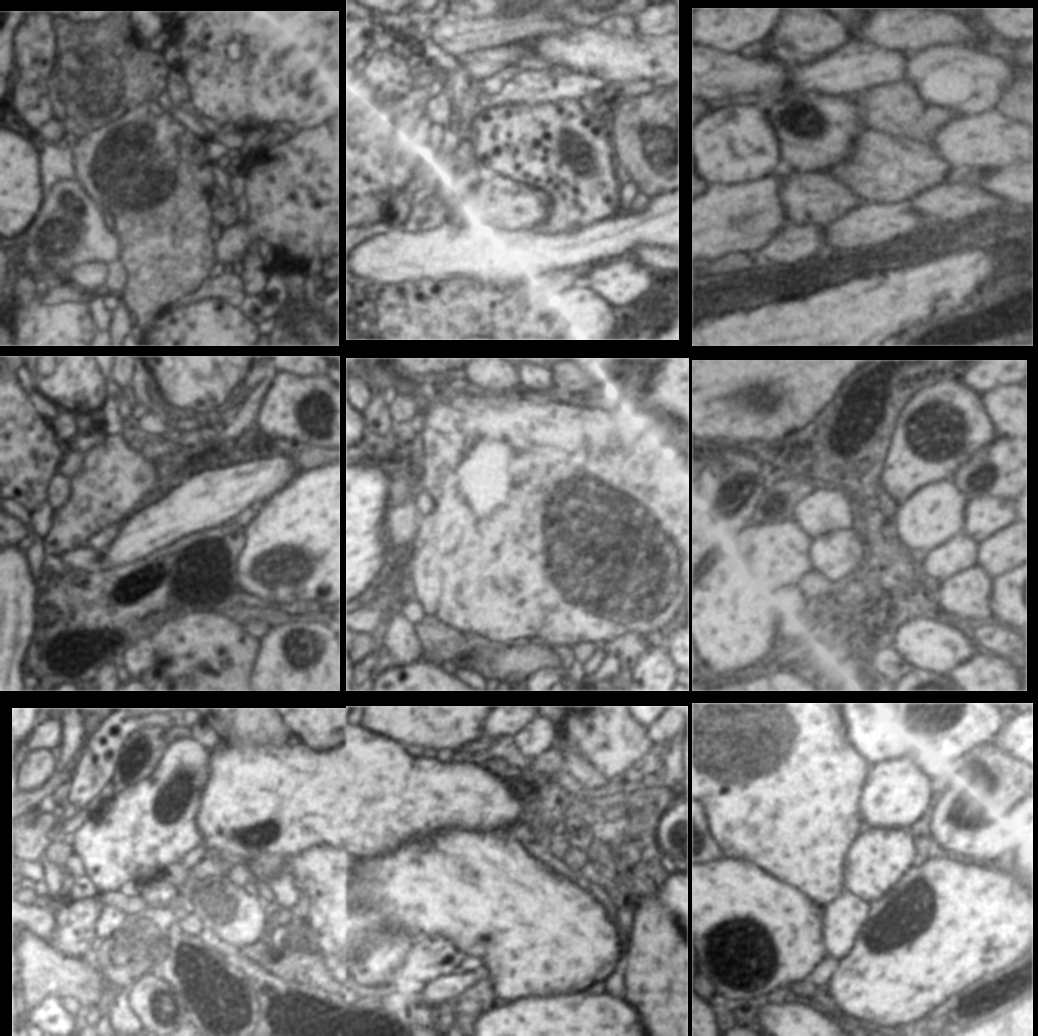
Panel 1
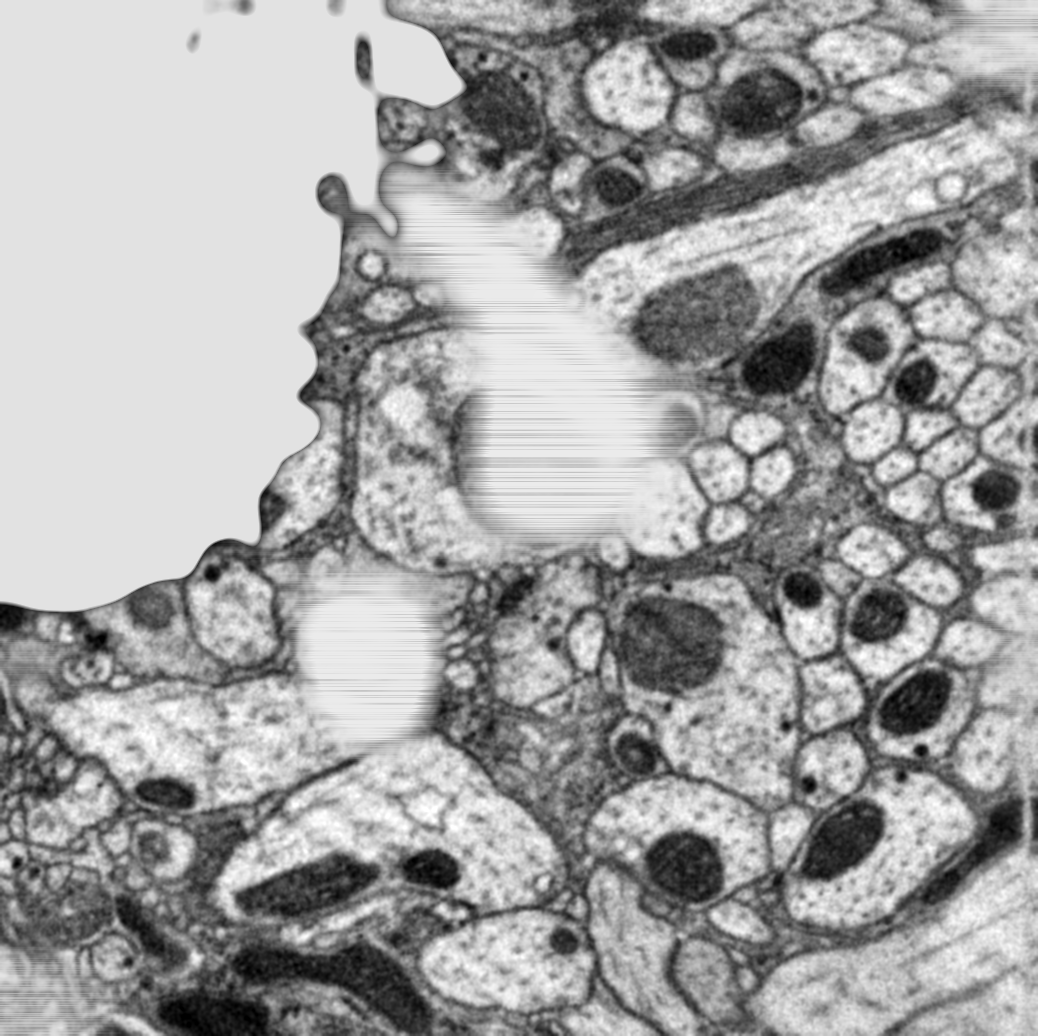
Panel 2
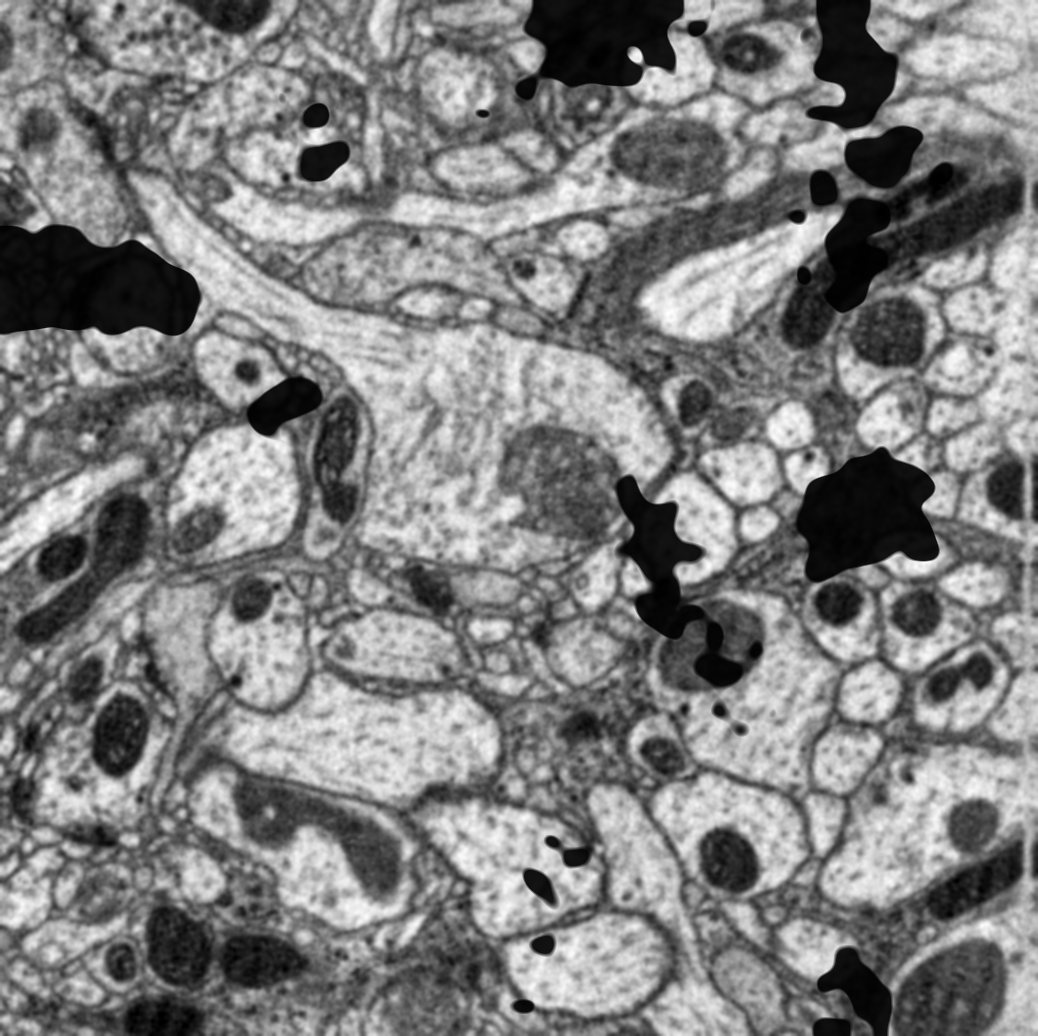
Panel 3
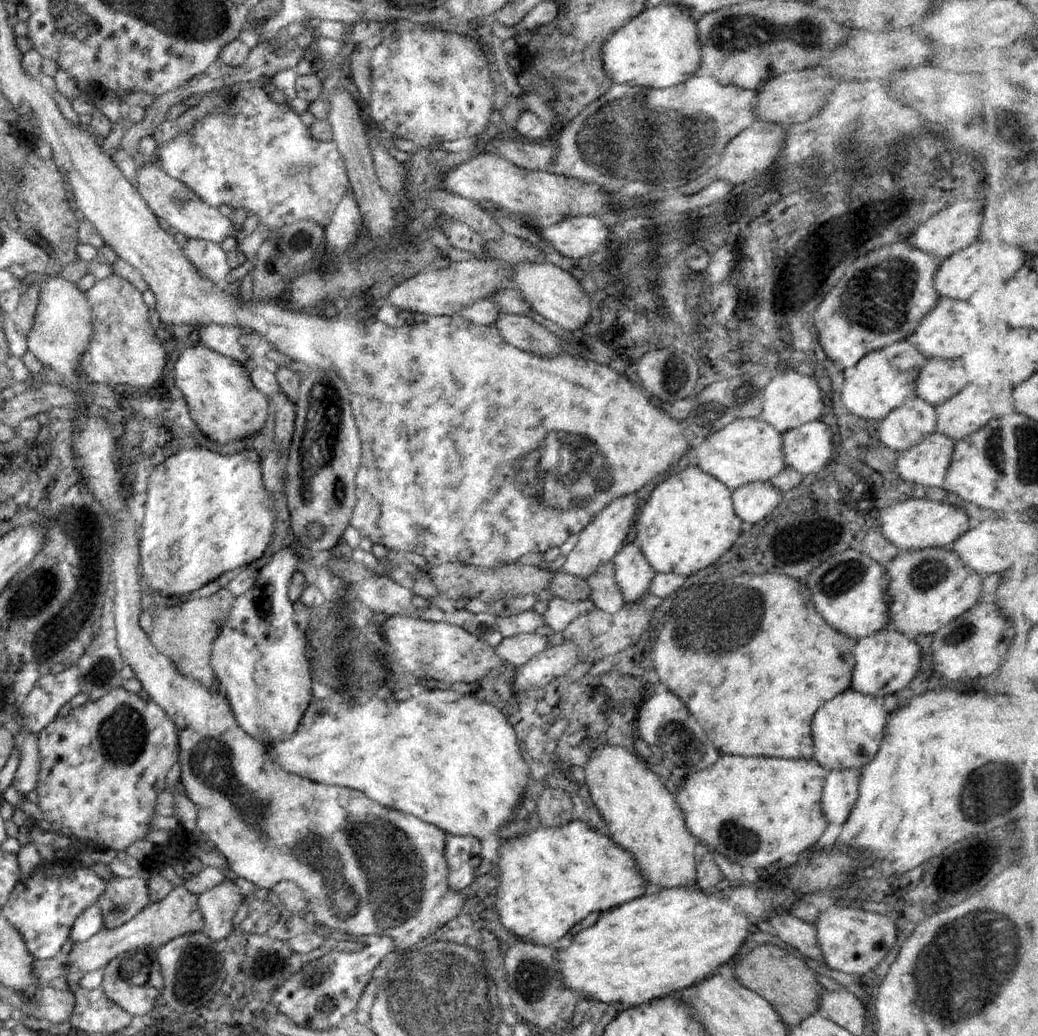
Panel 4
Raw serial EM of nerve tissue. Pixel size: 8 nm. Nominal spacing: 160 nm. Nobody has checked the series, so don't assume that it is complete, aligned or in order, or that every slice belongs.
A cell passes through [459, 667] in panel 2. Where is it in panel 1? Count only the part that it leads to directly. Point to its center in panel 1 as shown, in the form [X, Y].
[536, 738]

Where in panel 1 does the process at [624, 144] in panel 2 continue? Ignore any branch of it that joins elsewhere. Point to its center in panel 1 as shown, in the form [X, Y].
[646, 137]

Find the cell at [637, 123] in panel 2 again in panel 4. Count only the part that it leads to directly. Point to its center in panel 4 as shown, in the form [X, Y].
[659, 49]

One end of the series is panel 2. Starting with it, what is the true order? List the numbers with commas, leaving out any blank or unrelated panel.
2, 1, 3, 4

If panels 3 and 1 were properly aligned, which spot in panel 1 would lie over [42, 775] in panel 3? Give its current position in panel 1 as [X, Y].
[103, 814]

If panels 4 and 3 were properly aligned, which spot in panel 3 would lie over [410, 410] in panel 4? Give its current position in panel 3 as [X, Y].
[432, 410]

